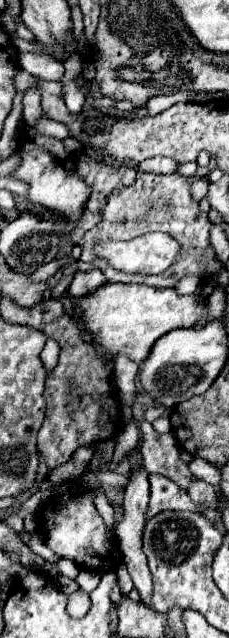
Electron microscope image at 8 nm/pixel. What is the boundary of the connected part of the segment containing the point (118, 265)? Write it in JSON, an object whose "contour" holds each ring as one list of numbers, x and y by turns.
{"contour":[[152,232,150,236,138,236,128,242,106,242,98,246,98,256,106,258,108,264,122,272,134,272,134,274,162,274,168,270,176,256,178,256,178,242,164,232]]}

